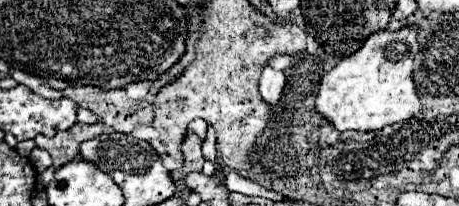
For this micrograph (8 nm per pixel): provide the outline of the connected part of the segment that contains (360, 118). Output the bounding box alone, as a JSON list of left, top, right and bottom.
[315,26,421,132]

